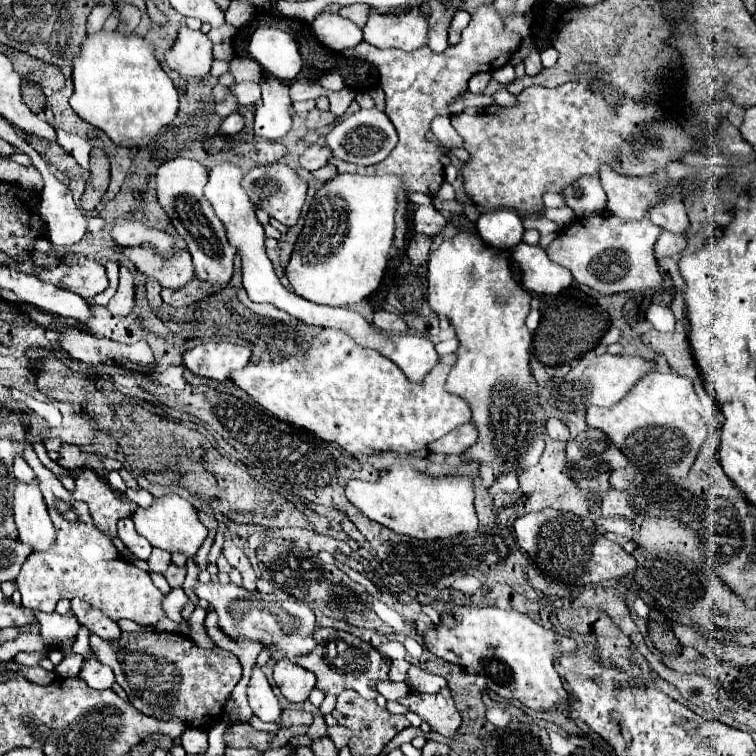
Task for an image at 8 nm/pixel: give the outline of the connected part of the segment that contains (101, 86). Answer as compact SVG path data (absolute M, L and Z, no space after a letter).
M98 30L86 34L76 60L72 60L72 68L74 94L70 96L70 106L82 120L106 132L120 146L146 146L162 126L172 124L178 112L178 92L156 56L156 46L136 32L124 34L120 30Z

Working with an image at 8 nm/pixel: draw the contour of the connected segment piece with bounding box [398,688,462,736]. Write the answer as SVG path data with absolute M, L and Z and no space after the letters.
M444 688L436 694L418 694L408 692L408 696L398 700L410 712L416 712L424 722L430 724L432 730L440 732L442 736L452 736L460 726L460 712L454 706L450 696L450 688Z

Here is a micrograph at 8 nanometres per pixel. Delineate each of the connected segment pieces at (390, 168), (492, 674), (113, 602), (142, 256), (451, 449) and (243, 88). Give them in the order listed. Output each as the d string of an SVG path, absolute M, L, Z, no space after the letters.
M494 2L478 6L472 14L470 24L464 28L462 38L456 46L448 46L442 54L432 52L428 46L404 52L404 50L380 50L370 46L368 42L360 42L356 48L342 52L344 56L358 56L372 62L380 72L380 88L386 94L386 116L398 130L398 144L392 154L370 168L360 168L348 162L340 162L330 158L330 164L338 168L338 172L362 172L362 174L400 174L406 180L406 188L414 192L422 192L432 198L432 204L438 210L448 210L450 214L462 214L462 204L458 200L440 200L436 194L444 182L444 166L440 158L446 156L446 150L426 140L426 132L430 130L430 122L436 116L452 116L448 106L456 102L466 90L468 80L476 72L492 72L494 68L502 68L510 62L514 52L520 48L520 34L508 32L504 28L504 18L496 12Z
M454 606L442 614L440 626L426 630L424 644L434 656L484 674L490 690L506 700L520 700L530 710L548 710L568 696L552 662L564 652L576 652L576 642L542 628L522 612L496 606Z
M24 444L22 458L30 464L40 480L42 496L56 528L56 540L52 548L30 554L16 578L16 586L22 594L22 604L30 610L54 612L58 600L82 598L94 608L100 608L112 620L128 618L138 626L154 628L158 620L166 616L166 612L162 608L164 594L154 586L150 574L118 556L112 540L104 536L92 522L88 506L84 502L76 502L72 494L60 484L60 480L42 466L30 444Z
M144 246L124 248L122 252L136 264L136 268L142 274L154 276L164 288L178 290L188 282L198 280L188 250L176 250L170 258L162 258L152 248L144 248Z
M468 422L468 424L462 424L460 428L454 428L452 432L448 432L448 436L442 436L440 440L428 444L428 450L462 456L472 444L476 444L476 426L472 422Z
M256 82L236 84L234 94L240 104L256 104L260 100L260 84L256 84Z

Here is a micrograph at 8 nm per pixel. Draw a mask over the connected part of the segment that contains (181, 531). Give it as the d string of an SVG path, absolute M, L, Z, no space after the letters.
M172 492L160 498L154 498L152 506L148 508L138 508L132 514L132 522L136 526L136 532L142 534L152 546L162 548L166 552L184 552L188 558L192 558L198 552L198 548L202 546L208 534L208 528L200 522L196 508L188 500Z

